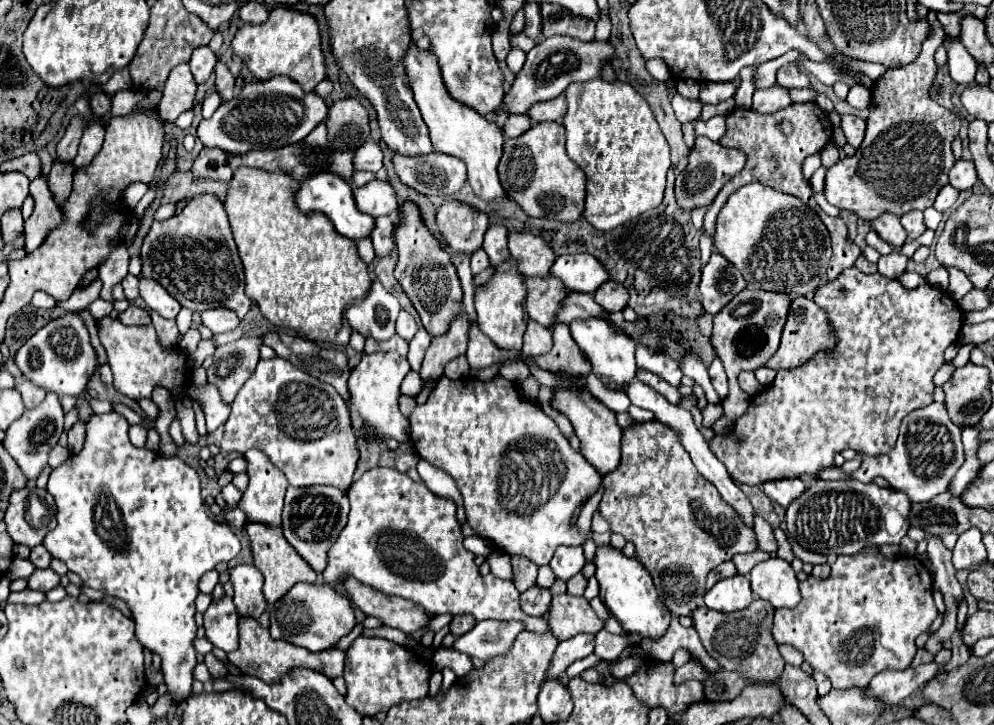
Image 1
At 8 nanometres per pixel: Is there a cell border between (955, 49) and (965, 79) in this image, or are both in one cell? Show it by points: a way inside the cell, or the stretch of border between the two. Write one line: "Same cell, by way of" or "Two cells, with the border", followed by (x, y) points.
Same cell, by way of (956, 64)

